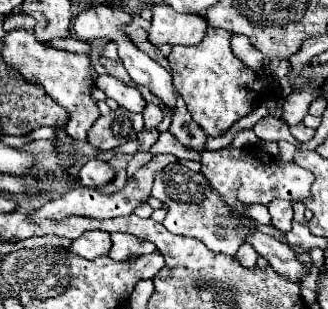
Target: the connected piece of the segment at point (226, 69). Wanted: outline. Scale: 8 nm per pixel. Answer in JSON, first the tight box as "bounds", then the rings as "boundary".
{"bounds":[168,25,264,137],"boundary":[[[210,25],[200,45],[192,45],[192,47],[174,45],[172,53],[168,55],[168,63],[170,63],[178,93],[186,101],[186,107],[192,113],[192,119],[210,137],[224,135],[238,119],[248,115],[254,109],[254,105],[260,101],[264,91],[262,81],[258,81],[258,75],[250,71],[232,53],[230,37],[232,33],[224,29],[214,29]]]}

